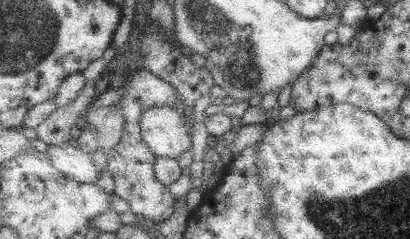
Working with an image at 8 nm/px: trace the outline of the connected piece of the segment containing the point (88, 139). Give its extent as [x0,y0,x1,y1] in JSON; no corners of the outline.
[77,105,125,154]

